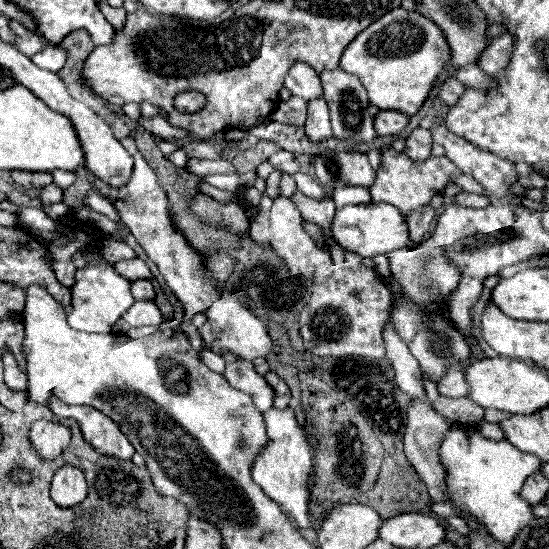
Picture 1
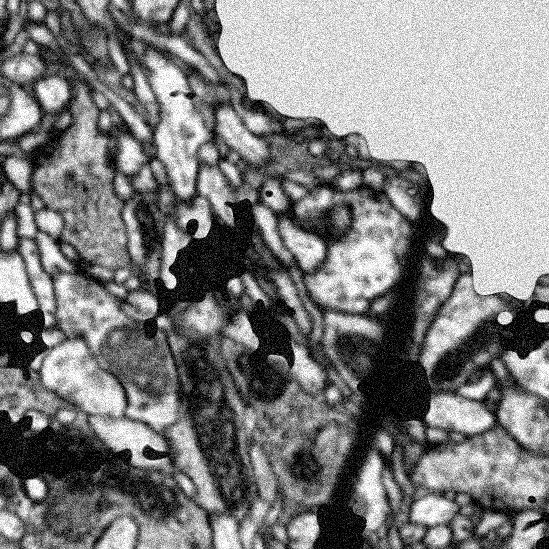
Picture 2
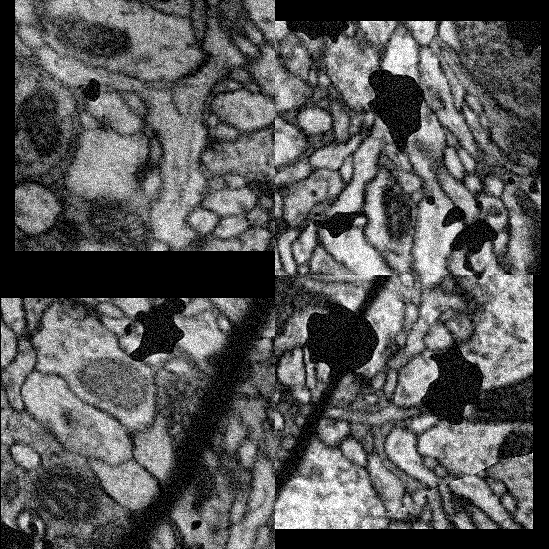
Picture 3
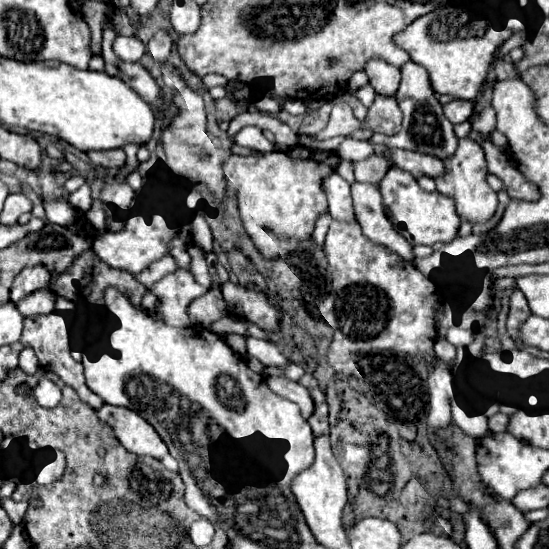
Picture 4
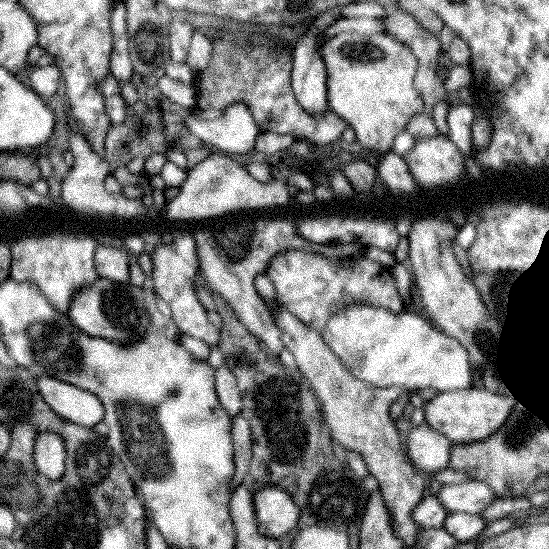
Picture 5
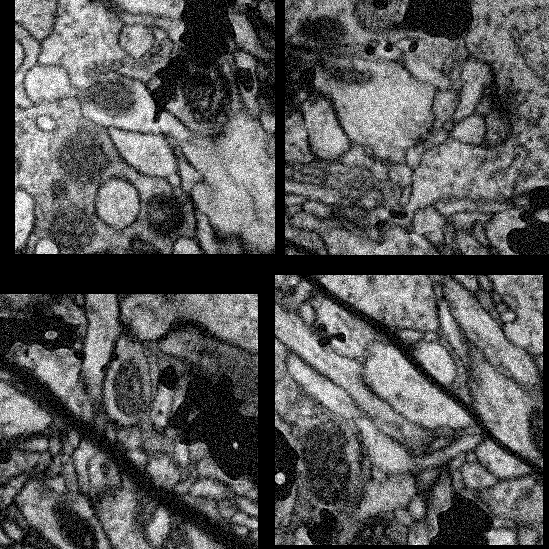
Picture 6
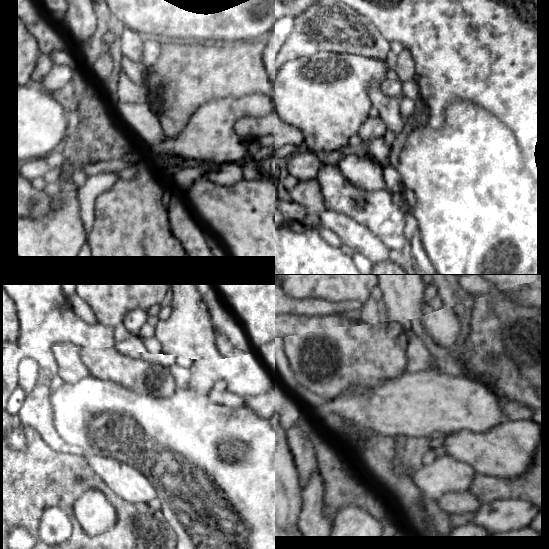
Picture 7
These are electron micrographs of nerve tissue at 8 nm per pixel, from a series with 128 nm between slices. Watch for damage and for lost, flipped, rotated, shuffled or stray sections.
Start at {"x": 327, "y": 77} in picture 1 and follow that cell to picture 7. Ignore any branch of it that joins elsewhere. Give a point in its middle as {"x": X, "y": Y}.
{"x": 375, "y": 209}

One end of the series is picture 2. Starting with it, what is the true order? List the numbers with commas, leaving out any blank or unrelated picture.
2, 3, 6, 5, 7, 4, 1

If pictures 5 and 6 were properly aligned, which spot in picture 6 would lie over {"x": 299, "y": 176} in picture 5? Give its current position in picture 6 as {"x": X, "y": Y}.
{"x": 312, "y": 191}

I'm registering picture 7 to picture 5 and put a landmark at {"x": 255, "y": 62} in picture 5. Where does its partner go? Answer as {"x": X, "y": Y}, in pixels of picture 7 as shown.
{"x": 223, "y": 74}

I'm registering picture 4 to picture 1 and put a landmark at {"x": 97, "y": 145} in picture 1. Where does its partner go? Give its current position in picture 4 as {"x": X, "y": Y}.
{"x": 181, "y": 135}

